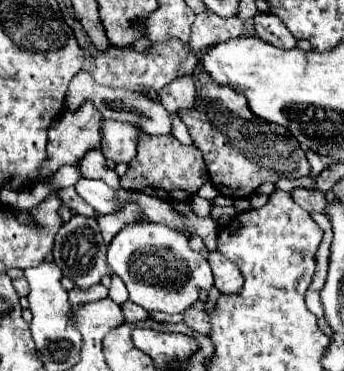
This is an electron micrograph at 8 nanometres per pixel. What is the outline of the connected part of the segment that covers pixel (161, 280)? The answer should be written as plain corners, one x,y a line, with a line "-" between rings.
139,220
127,224
109,244
107,262
111,270
125,282
129,300
149,312
185,312
197,300
207,296
213,286
213,274
207,260
193,252
187,244
189,234
163,224

